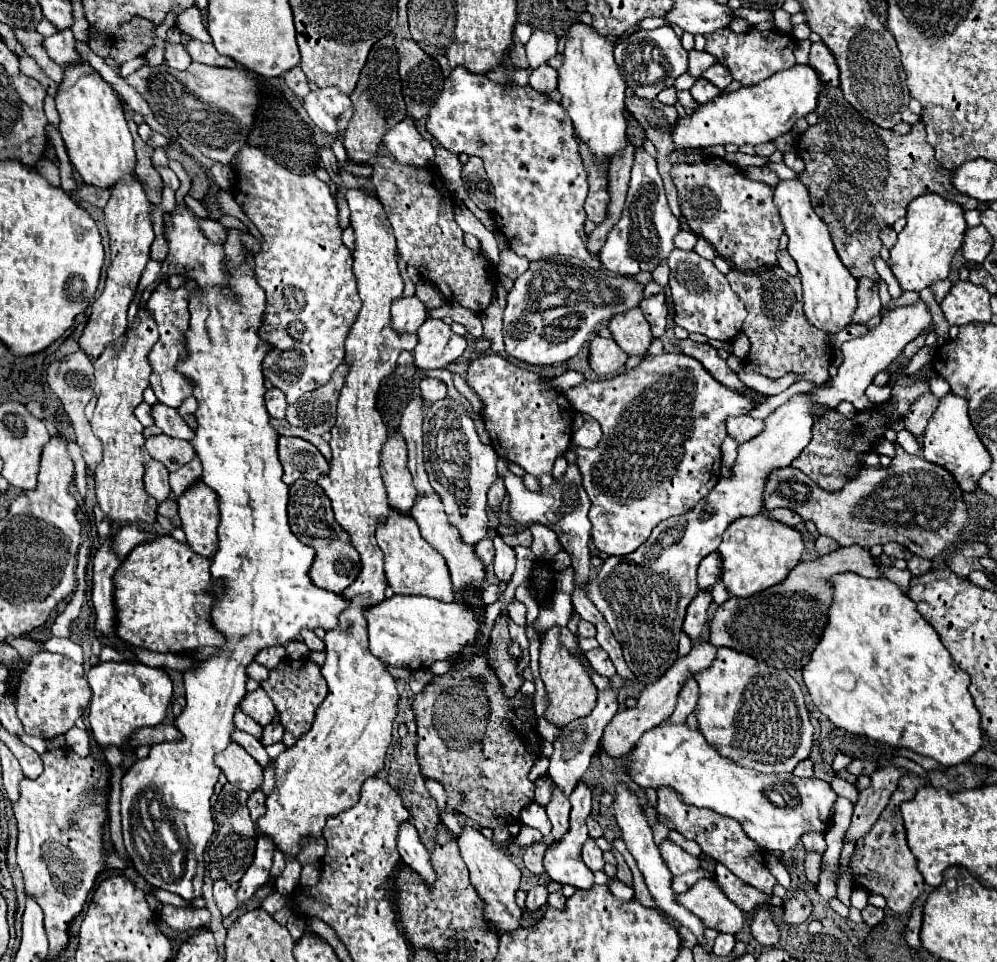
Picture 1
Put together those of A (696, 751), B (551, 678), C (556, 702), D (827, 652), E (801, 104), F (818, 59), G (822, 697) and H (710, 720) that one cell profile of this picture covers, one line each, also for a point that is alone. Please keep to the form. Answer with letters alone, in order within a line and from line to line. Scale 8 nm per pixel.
A
B C
D G
E
F
H

